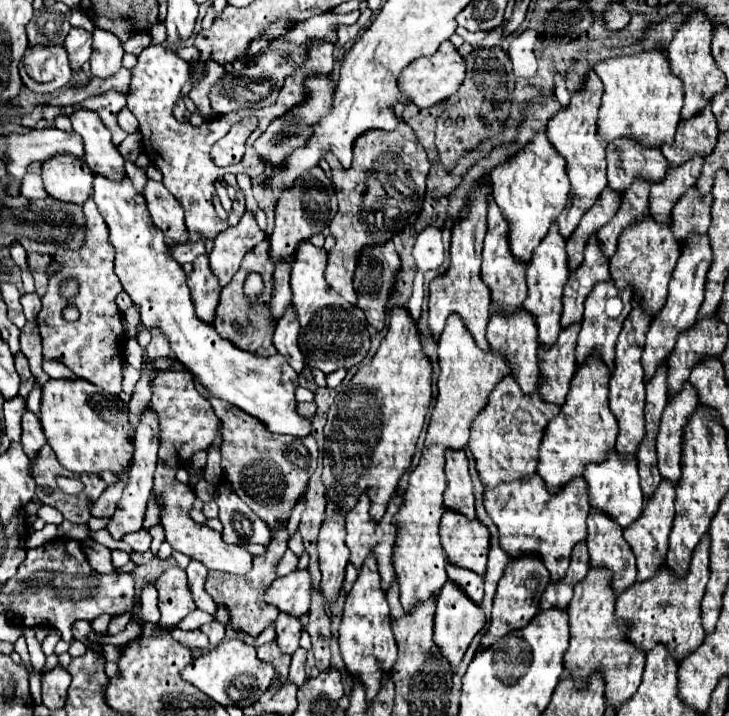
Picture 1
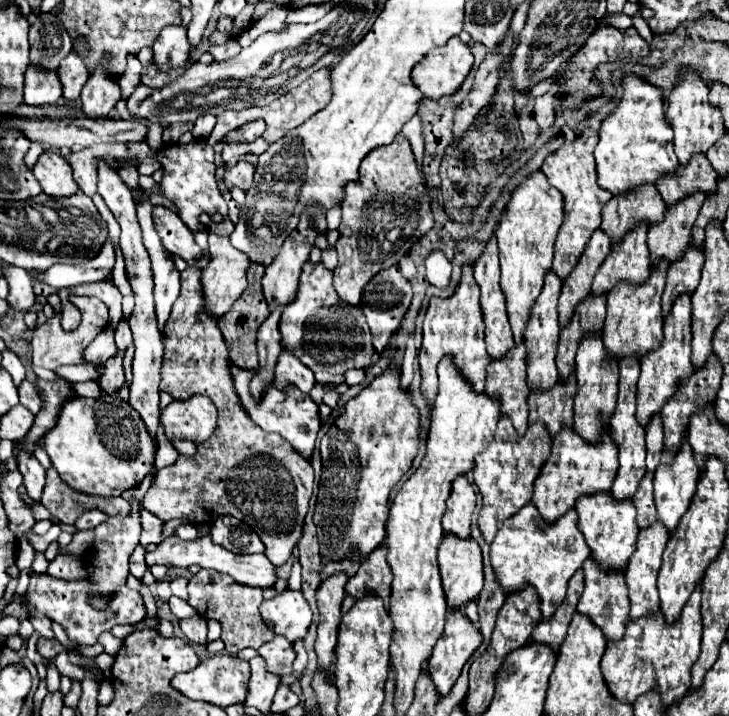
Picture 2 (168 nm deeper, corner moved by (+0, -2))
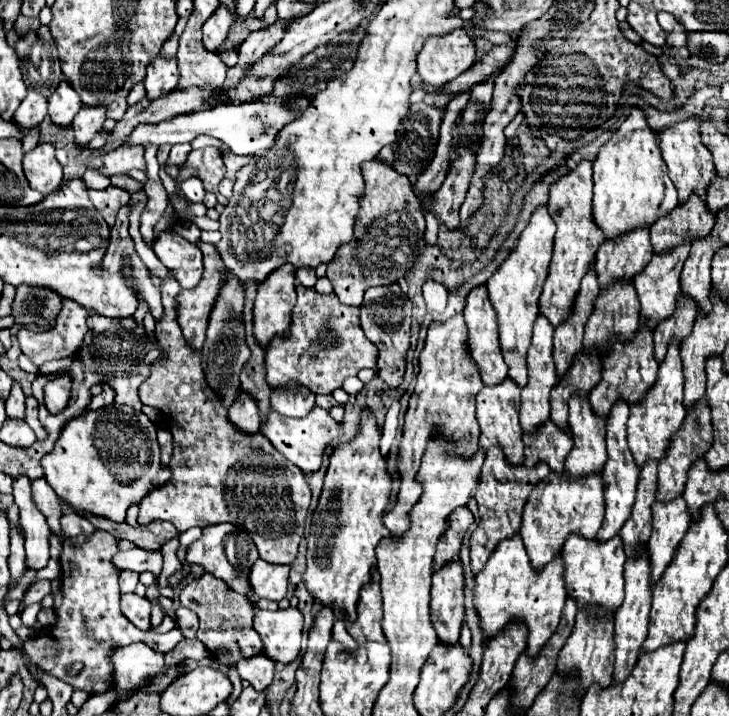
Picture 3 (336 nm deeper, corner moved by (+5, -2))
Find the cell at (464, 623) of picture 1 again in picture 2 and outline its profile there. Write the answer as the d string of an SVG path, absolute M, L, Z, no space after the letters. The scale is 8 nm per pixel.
M448 610L446 628L428 660L428 672L440 696L452 690L464 664L482 644L482 634L460 610Z

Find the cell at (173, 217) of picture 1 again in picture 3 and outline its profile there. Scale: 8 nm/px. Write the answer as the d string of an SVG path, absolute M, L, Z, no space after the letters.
M163 230L155 238L153 252L169 270L173 270L173 276L183 288L193 288L201 280L203 254L199 246L193 246L173 230Z

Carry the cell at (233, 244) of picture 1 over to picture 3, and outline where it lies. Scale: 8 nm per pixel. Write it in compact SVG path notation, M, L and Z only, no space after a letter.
M199 242L199 248L203 252L203 266L205 266L201 282L191 290L181 290L179 296L177 296L177 304L179 304L179 326L183 330L185 340L191 342L191 346L201 350L201 346L205 342L205 332L207 332L211 310L213 310L213 306L215 306L215 302L217 302L217 298L219 298L219 294L221 294L221 290L223 290L223 286L227 282L227 276L225 276L227 266L225 266L225 262L223 262L223 258L221 258L215 244Z

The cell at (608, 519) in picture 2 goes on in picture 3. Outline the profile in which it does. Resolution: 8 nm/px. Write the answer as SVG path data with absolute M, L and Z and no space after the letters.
M577 532L569 534L563 546L563 560L565 560L565 586L567 594L577 600L577 606L583 608L585 604L599 604L603 610L615 612L623 602L623 560L625 560L623 540L613 536L605 542L597 538L585 538Z

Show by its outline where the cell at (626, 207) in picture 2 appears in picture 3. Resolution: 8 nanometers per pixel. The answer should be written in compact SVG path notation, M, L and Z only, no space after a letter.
M647 226L633 228L615 240L605 240L595 256L595 270L599 272L599 286L609 284L619 276L635 276L647 260L651 260L651 234Z

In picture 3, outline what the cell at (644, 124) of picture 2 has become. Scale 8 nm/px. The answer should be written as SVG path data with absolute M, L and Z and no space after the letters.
M631 106L629 118L615 130L609 142L605 142L593 162L593 182L595 182L595 194L593 194L593 216L599 228L605 232L605 238L615 238L631 228L637 226L651 226L655 222L655 216L663 216L663 212L669 212L679 204L675 186L671 184L671 178L667 176L667 164L661 156L661 148L657 142L657 132L649 128L647 114L639 106Z

